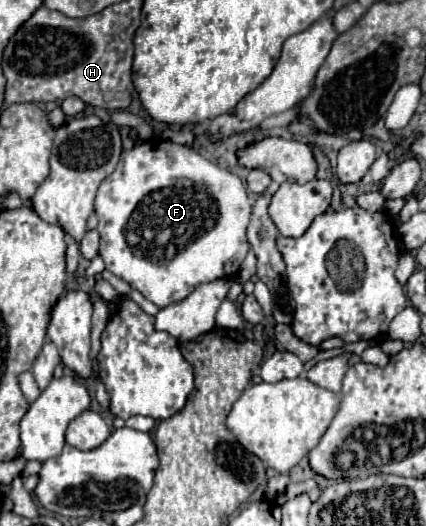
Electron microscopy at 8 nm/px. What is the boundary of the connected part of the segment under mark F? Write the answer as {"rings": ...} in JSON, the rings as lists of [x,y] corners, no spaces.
{"rings":[[[162,139],[142,141],[130,151],[122,151],[118,167],[98,189],[96,215],[100,255],[106,269],[130,283],[132,289],[140,291],[160,309],[184,301],[202,283],[210,283],[220,277],[234,279],[250,251],[246,227],[250,223],[252,205],[240,177],[220,169],[186,145]]]}

